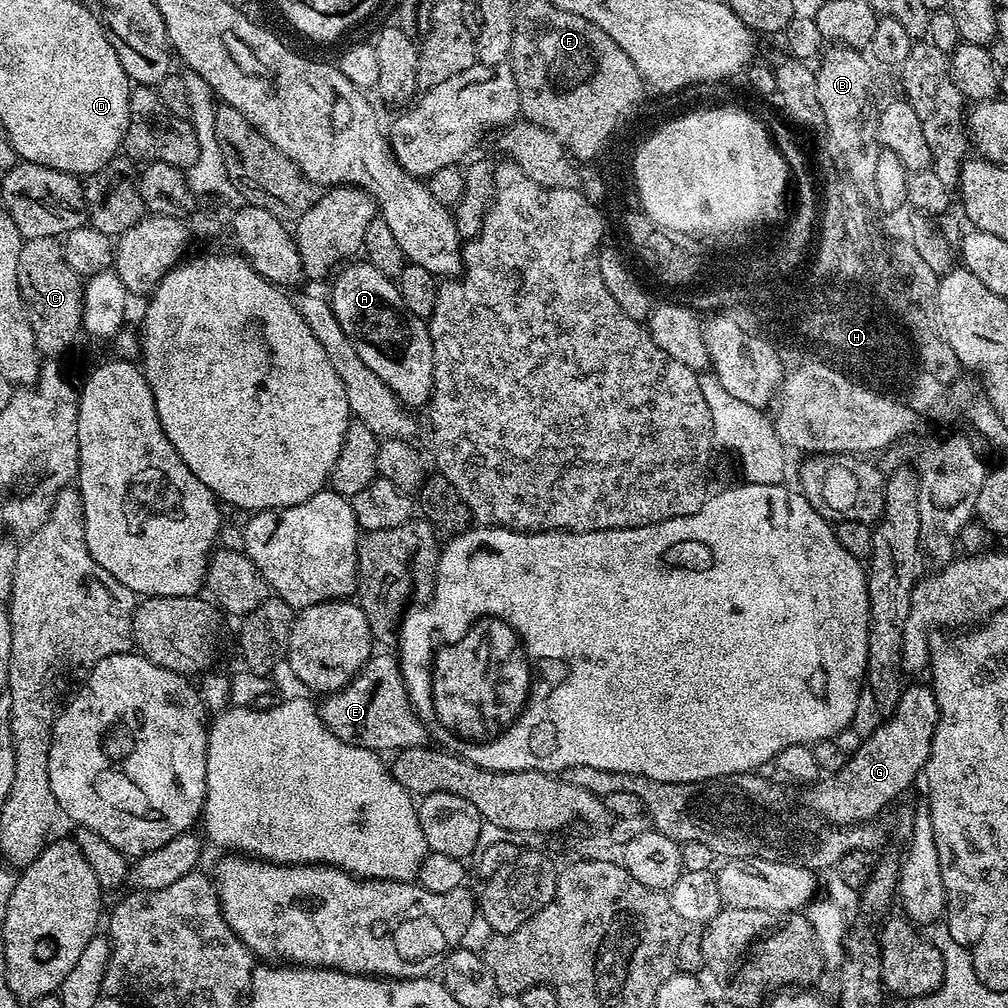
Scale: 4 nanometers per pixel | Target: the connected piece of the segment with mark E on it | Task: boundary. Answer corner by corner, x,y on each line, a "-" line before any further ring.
372,654
348,685
319,701
318,711
325,726
342,738
342,742
352,742
377,754
419,748
430,740
427,726
408,697
400,662
395,655

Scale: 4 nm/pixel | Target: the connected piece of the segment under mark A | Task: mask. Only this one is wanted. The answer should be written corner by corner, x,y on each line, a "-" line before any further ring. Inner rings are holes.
348,262
335,273
330,303
338,318
338,326
346,330
358,358
390,386
401,404
417,410
429,403
434,382
434,350
428,325
402,303
402,294
393,277
382,274
373,264
-
336,280
336,281
335,281

